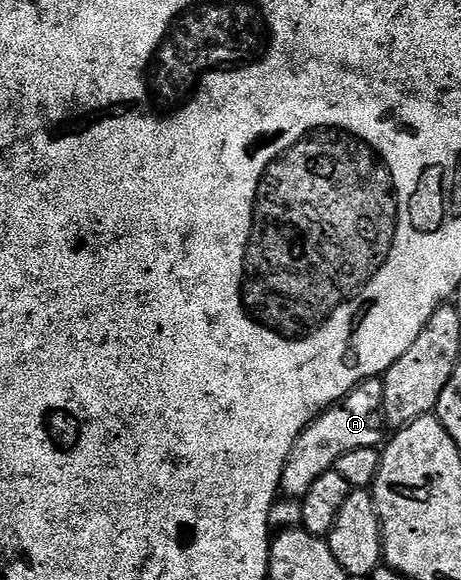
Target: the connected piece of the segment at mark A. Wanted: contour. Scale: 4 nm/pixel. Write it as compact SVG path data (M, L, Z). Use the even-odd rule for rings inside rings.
M374 379L356 385L351 392L325 410L311 422L299 435L295 447L285 464L281 476L280 492L286 498L300 499L311 491L311 483L319 479L328 469L334 468L337 461L347 451L355 451L355 447L378 448L382 444L383 430L383 380ZM381 441L381 442L380 442Z

